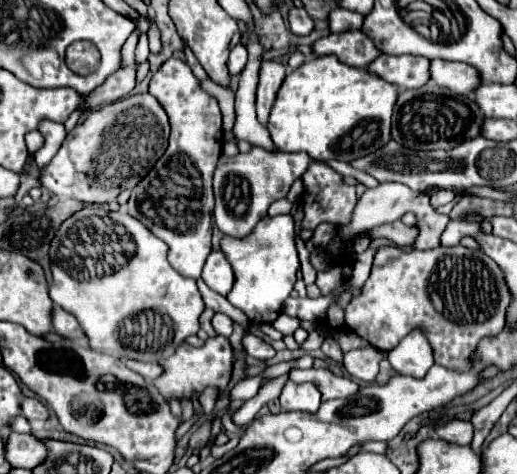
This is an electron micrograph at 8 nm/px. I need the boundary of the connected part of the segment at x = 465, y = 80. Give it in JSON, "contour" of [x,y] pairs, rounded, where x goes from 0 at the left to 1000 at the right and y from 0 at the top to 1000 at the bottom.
{"contour":[[[832,129],[832,167],[847,184],[863,184],[878,196],[913,196],[928,179],[928,162],[917,141],[882,129]]]}

